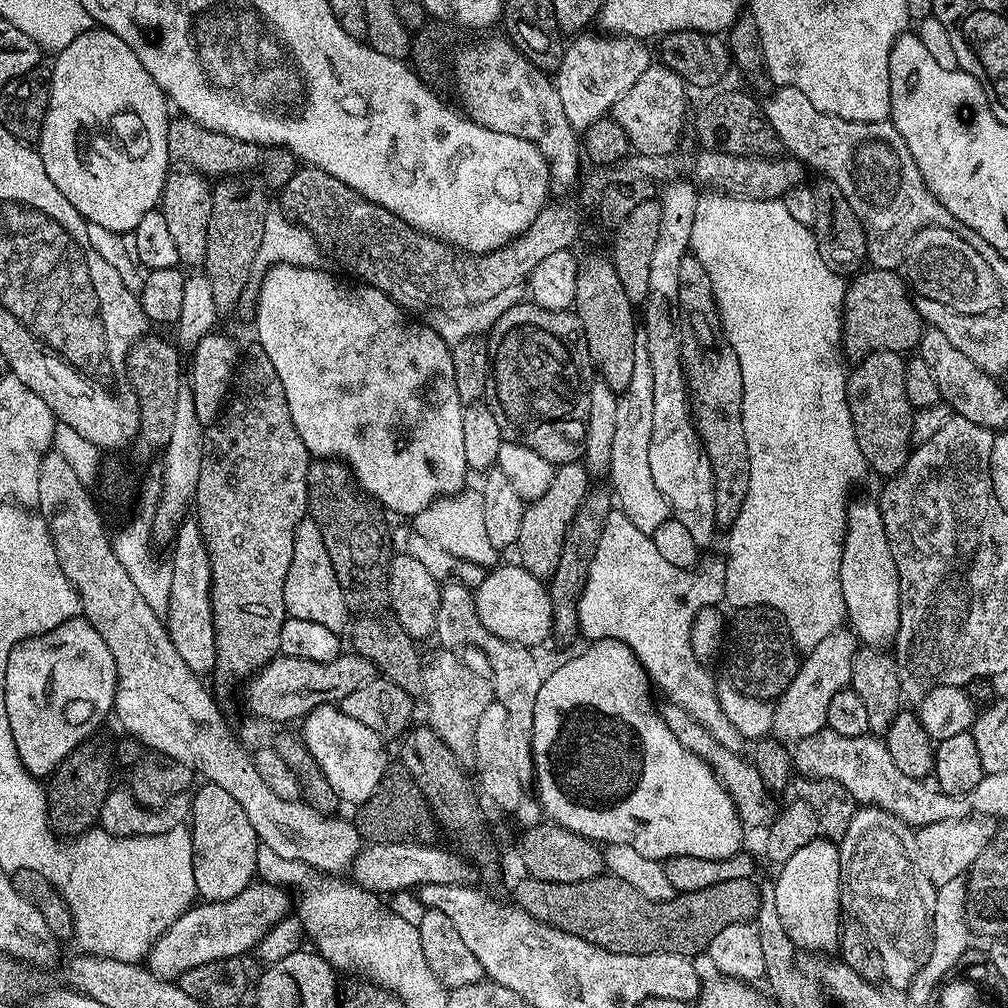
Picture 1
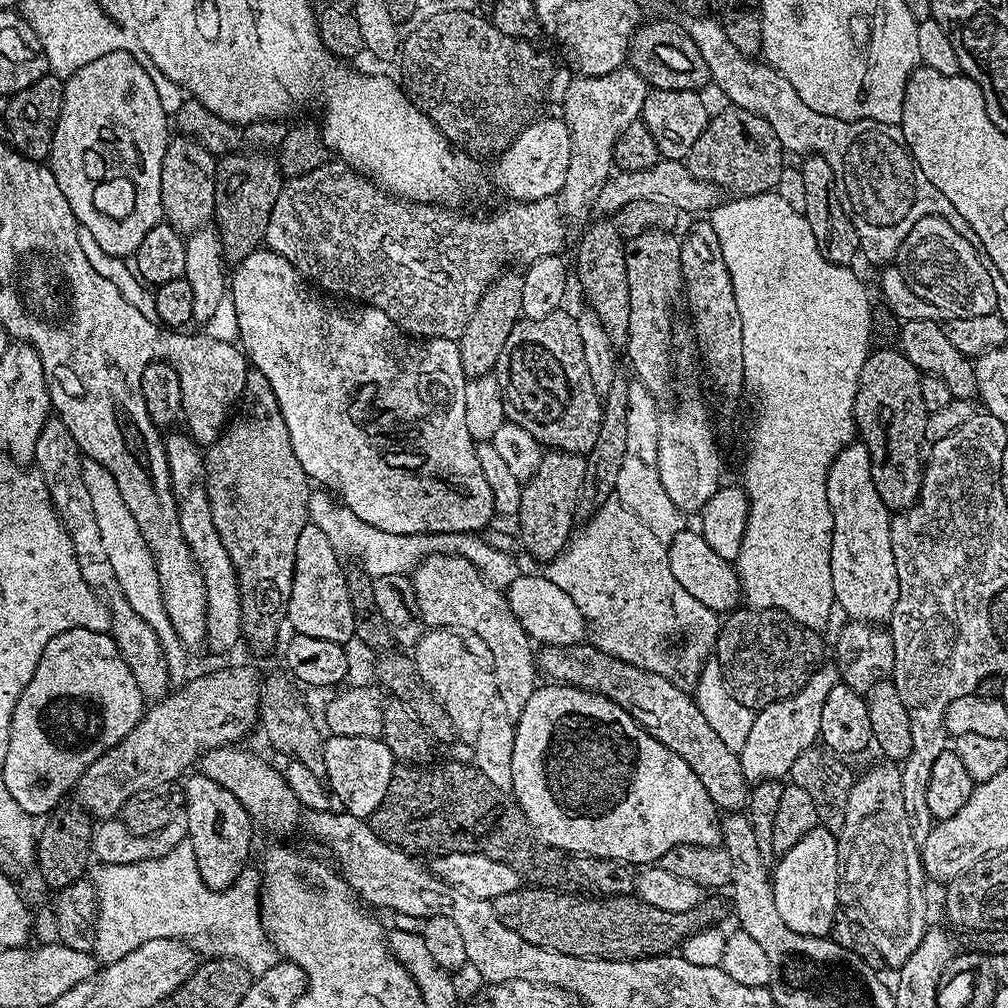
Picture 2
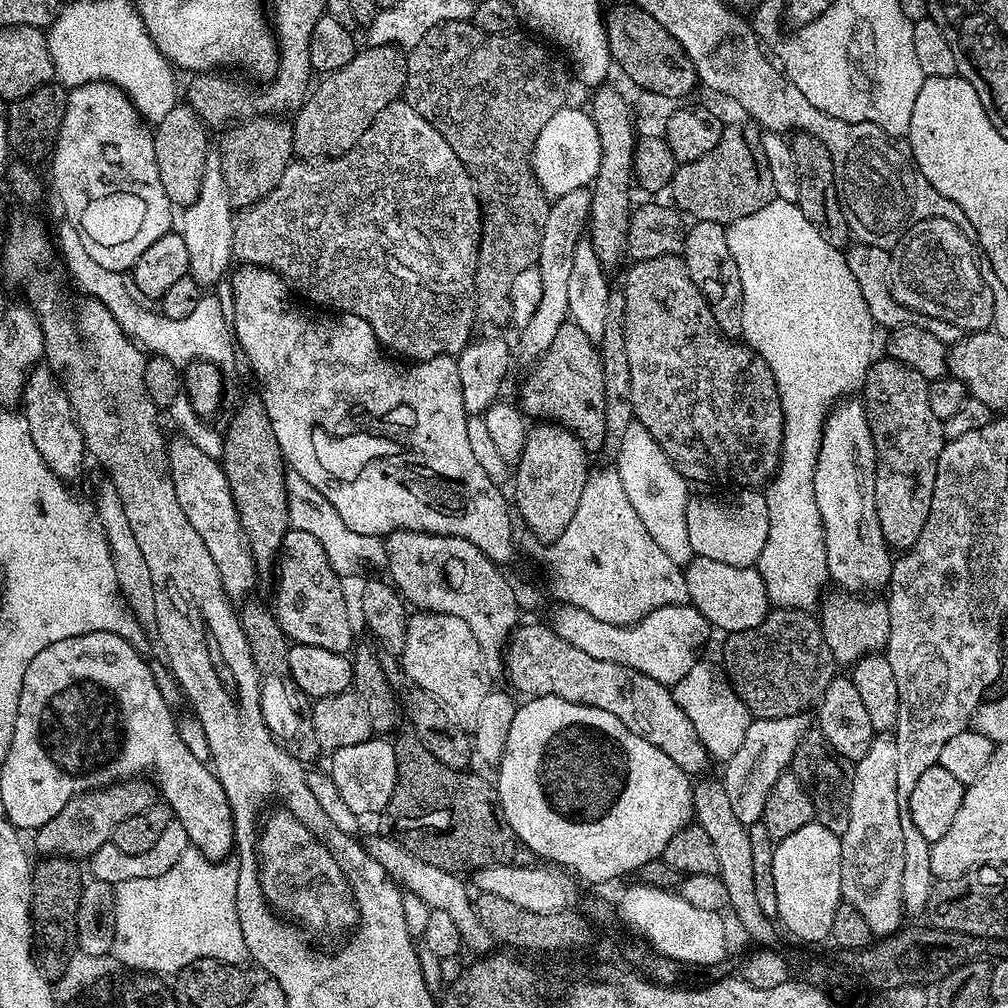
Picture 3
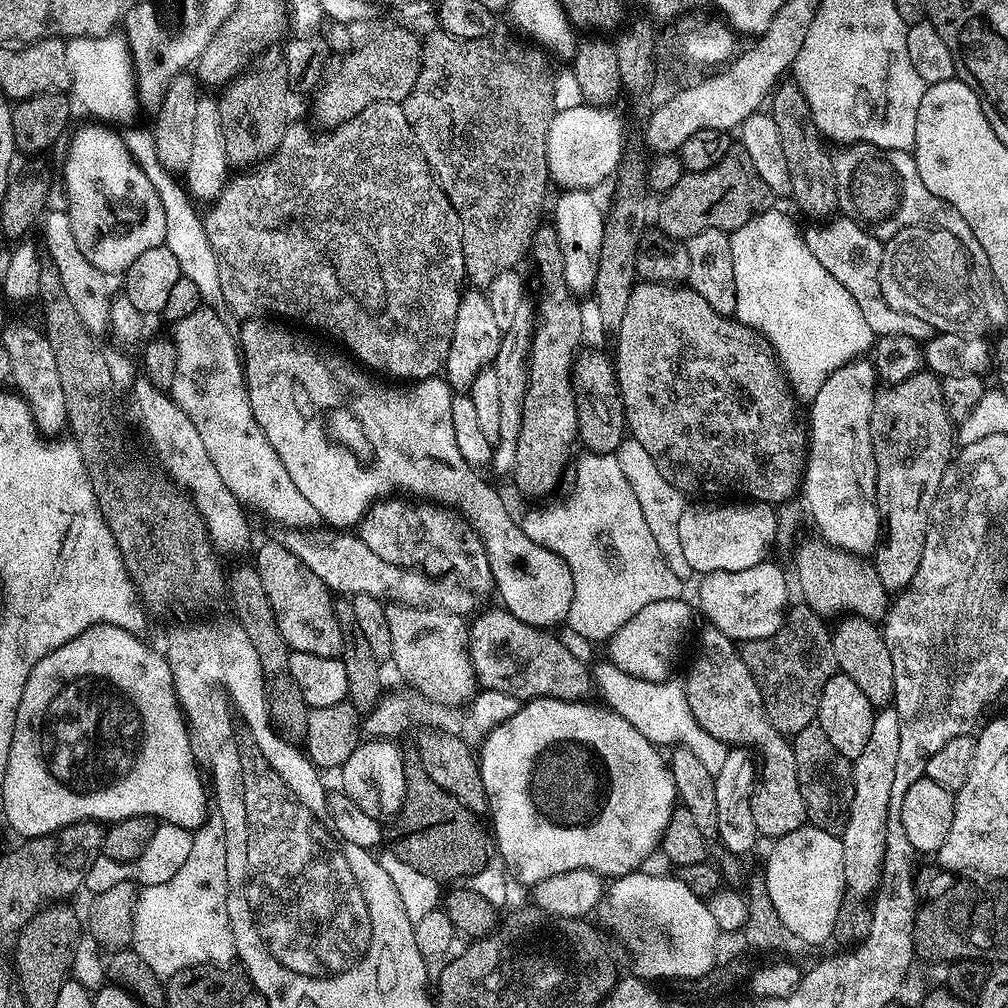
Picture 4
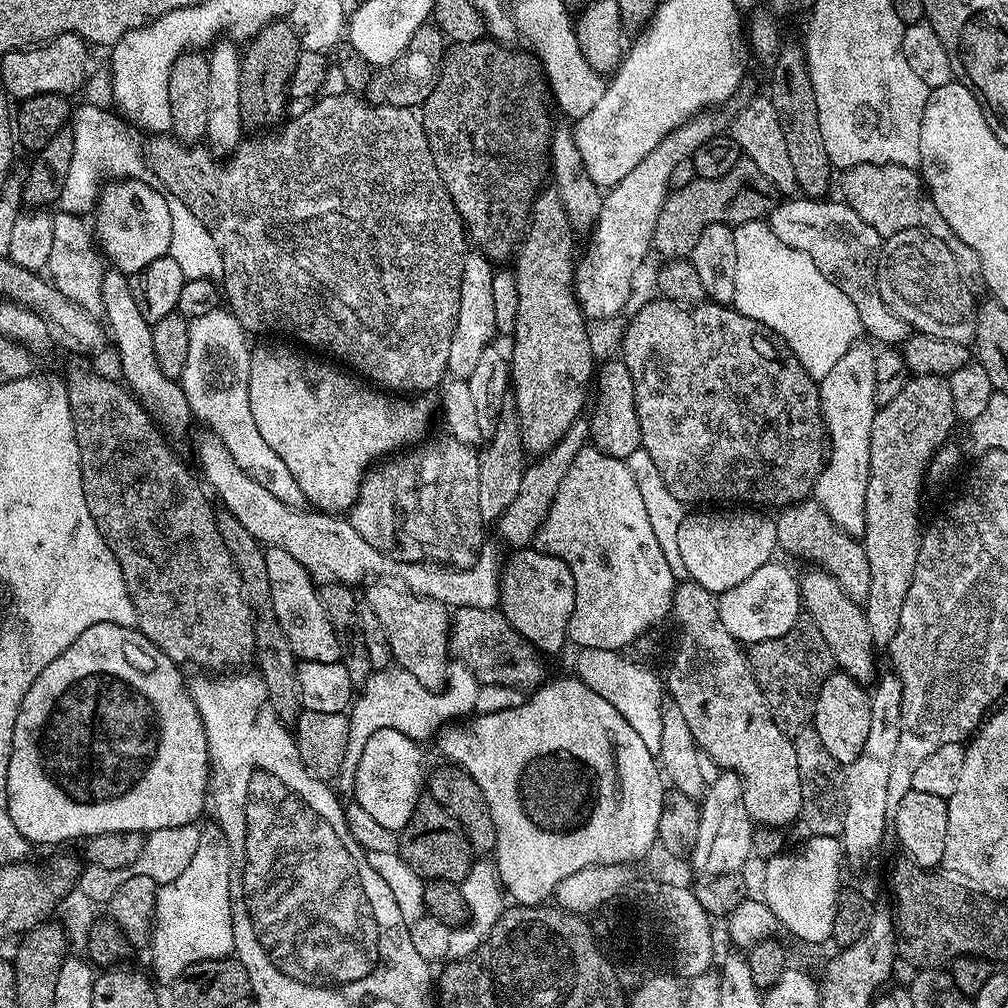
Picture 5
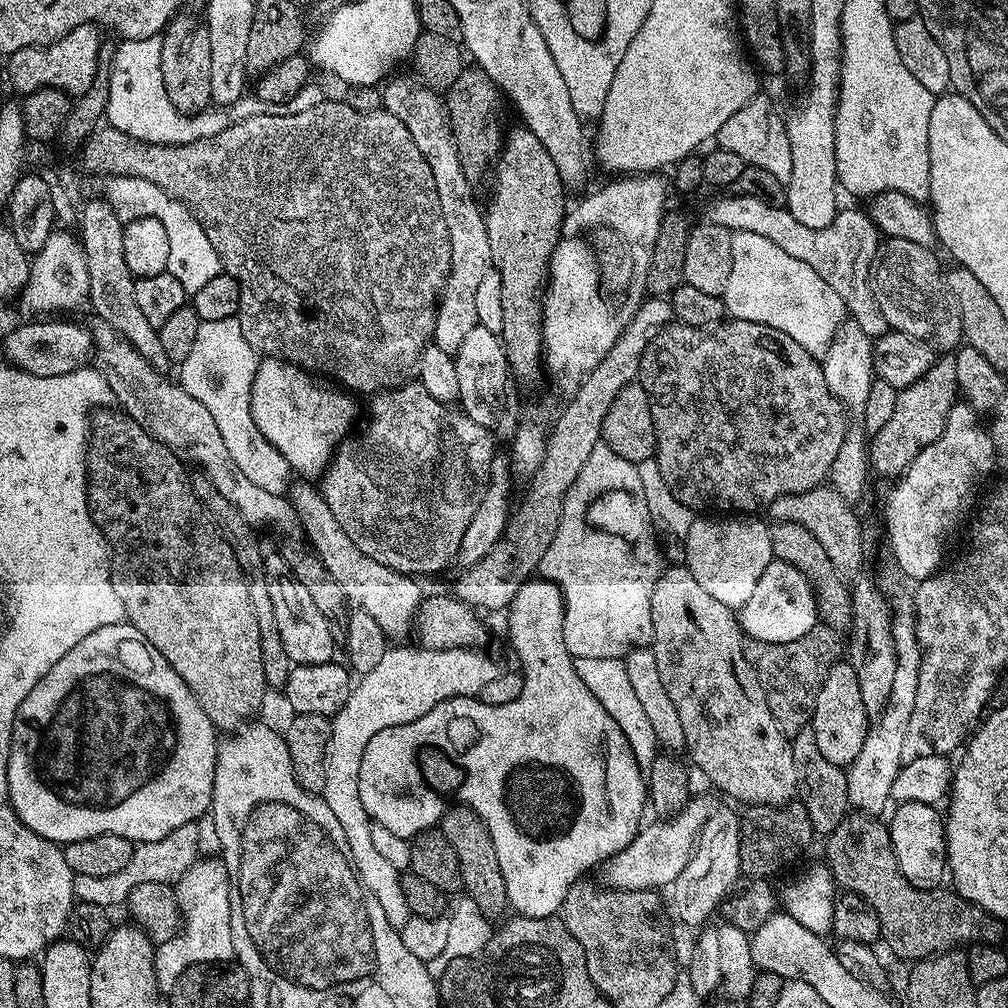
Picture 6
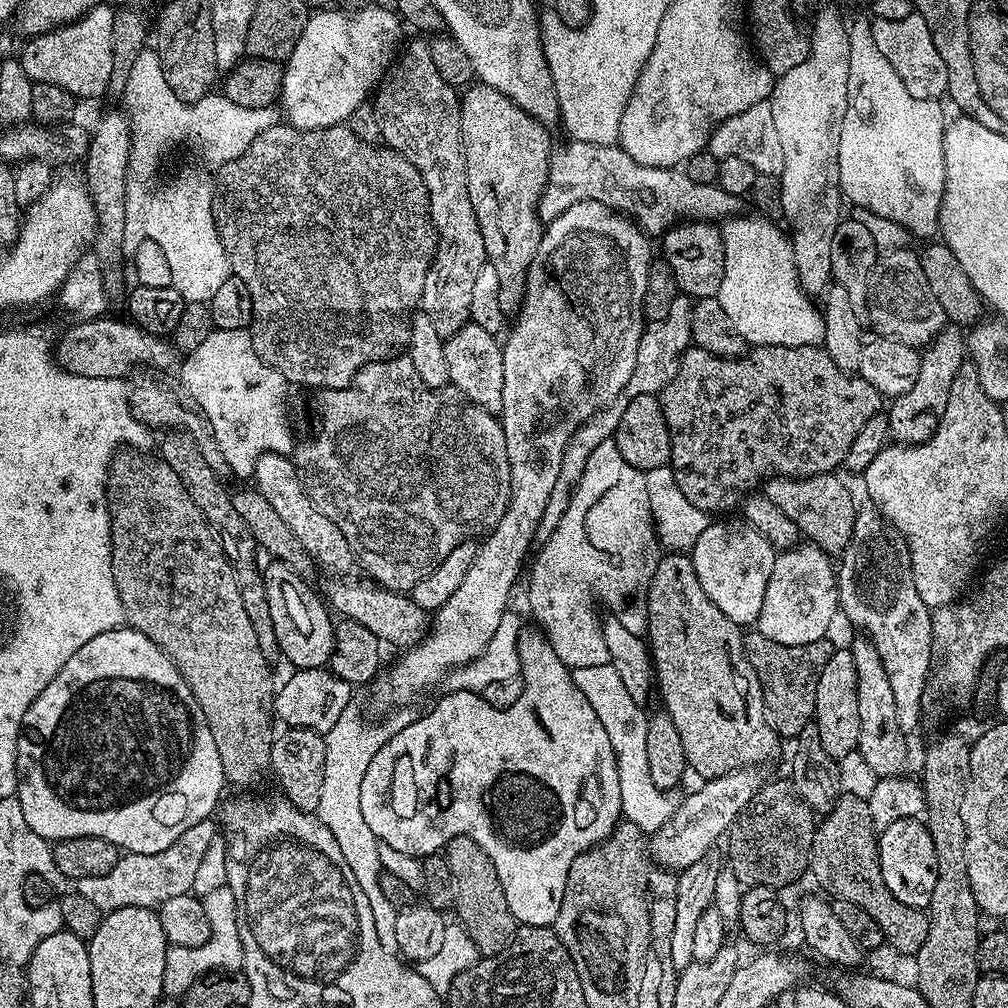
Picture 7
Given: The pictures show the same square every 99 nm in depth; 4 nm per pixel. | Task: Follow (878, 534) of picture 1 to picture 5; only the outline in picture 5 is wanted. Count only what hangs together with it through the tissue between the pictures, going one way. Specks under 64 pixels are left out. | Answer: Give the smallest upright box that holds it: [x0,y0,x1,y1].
[814,342,878,538]

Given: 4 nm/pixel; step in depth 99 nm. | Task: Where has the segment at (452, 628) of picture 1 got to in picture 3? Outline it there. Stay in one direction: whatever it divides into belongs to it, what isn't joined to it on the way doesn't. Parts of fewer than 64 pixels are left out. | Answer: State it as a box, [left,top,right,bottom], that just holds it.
[386,530,522,662]

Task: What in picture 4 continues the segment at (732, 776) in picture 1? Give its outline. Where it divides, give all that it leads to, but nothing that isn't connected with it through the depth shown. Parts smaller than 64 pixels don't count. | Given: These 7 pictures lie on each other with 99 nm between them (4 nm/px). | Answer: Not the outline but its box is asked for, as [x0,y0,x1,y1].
[469,607,590,702]

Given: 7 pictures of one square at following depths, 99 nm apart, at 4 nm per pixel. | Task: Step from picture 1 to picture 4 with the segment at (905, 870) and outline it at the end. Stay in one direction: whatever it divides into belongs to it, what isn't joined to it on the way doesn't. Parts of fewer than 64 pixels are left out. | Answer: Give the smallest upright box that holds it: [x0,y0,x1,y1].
[844,707,900,898]

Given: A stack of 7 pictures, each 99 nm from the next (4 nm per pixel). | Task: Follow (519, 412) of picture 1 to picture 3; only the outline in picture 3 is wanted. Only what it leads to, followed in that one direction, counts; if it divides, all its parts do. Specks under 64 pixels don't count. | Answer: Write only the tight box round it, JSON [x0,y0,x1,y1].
[518,322,607,453]

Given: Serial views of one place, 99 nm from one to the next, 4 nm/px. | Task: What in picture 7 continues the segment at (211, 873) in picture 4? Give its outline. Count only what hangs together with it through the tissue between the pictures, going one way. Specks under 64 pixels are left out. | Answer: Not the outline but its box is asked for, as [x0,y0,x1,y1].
[163,890,243,998]

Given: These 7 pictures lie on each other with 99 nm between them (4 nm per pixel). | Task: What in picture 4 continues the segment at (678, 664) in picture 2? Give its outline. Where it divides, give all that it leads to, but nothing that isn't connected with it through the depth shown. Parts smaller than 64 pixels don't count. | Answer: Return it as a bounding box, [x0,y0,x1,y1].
[519,452,686,642]

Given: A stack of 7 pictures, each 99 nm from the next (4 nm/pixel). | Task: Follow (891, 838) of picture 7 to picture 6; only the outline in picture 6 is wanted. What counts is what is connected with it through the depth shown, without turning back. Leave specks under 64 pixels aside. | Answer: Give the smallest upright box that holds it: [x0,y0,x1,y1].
[890,802,948,892]

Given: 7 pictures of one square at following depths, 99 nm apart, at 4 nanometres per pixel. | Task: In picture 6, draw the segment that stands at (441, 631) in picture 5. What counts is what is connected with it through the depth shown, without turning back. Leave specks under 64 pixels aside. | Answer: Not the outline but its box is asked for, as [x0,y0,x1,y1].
[290,482,422,642]

